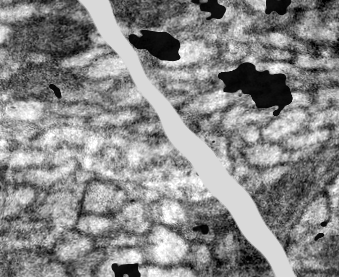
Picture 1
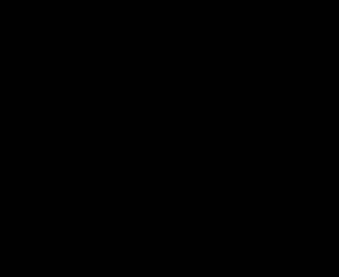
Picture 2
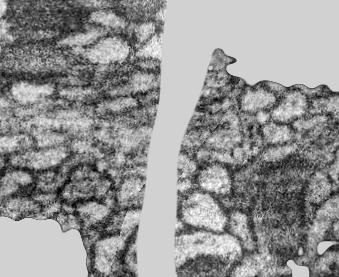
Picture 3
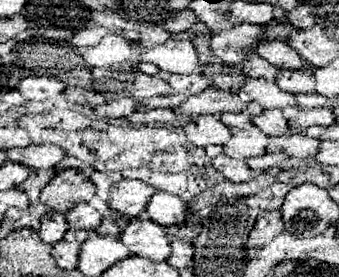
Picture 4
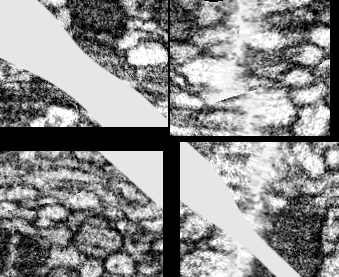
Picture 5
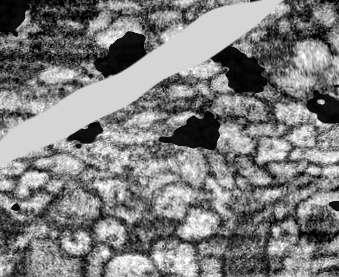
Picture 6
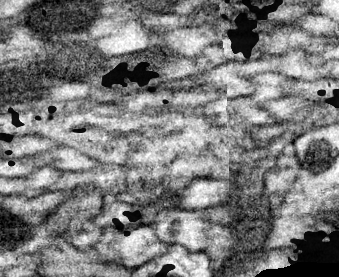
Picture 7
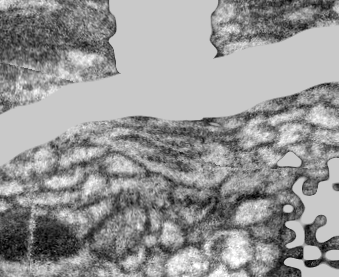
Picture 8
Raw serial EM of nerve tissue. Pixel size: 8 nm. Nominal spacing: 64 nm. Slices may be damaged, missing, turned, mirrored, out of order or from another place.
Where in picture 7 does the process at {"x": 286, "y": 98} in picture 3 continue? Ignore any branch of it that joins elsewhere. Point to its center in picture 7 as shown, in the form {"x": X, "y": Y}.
{"x": 267, "y": 87}

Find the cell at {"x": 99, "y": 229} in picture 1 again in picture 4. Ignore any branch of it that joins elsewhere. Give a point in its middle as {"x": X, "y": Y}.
{"x": 81, "y": 216}

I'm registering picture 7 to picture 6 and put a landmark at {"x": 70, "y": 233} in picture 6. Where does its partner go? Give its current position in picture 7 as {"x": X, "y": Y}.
{"x": 75, "y": 225}

